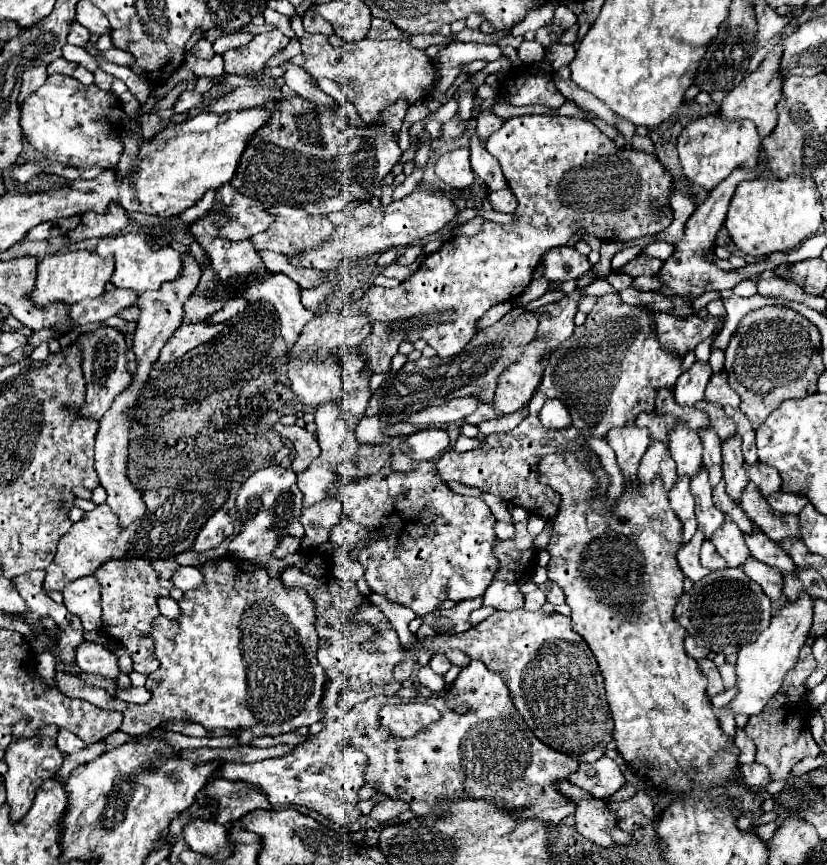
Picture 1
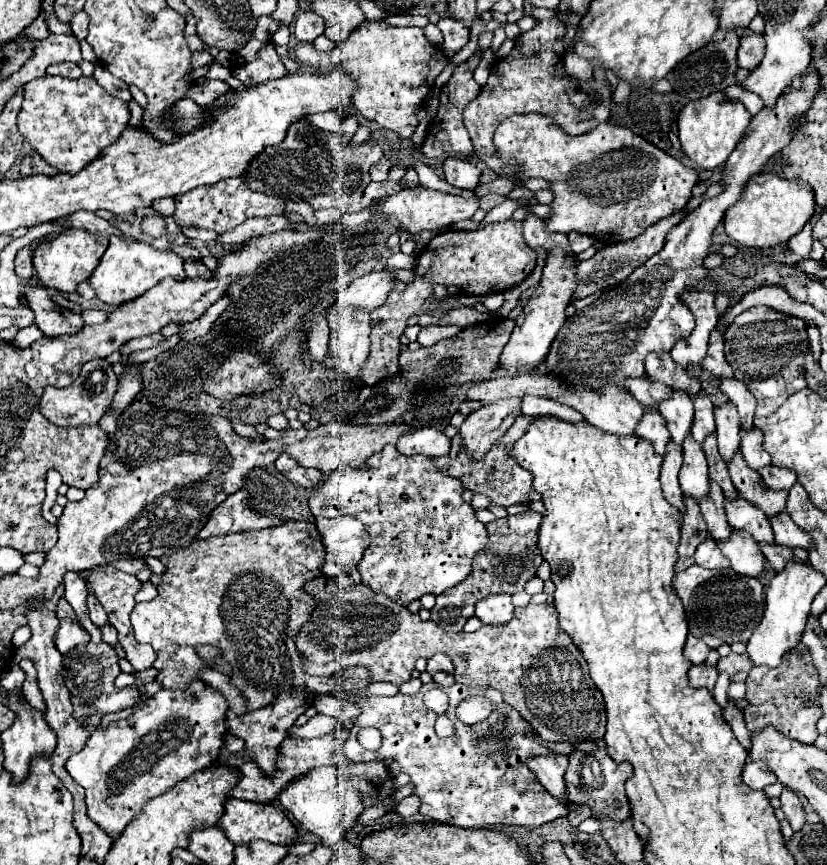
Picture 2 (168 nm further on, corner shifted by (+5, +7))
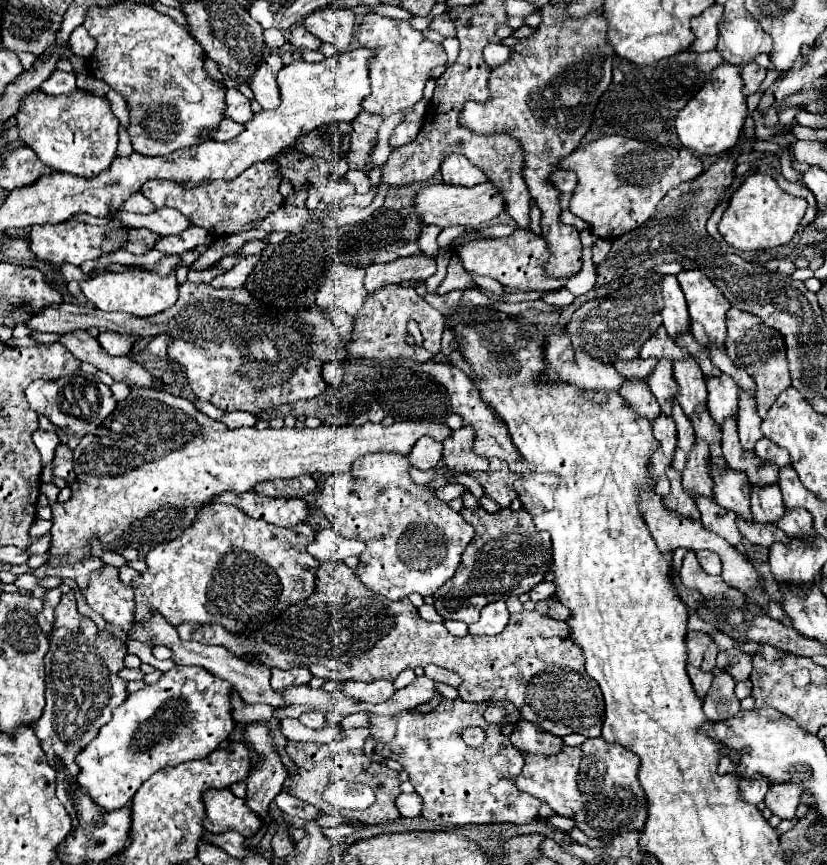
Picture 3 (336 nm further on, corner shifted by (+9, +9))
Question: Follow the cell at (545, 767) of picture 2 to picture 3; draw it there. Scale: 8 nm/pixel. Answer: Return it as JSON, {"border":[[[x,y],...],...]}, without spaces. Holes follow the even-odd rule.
{"border":[[[519,716],[515,722],[515,732],[509,738],[513,746],[529,754],[553,754],[563,746],[563,740],[559,736],[541,730],[541,726],[525,720],[523,716]]]}

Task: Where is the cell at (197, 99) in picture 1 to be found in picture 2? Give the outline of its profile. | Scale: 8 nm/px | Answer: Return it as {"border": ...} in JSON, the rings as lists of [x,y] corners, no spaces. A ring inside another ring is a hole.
{"border":[[[211,80],[211,82],[197,82],[197,84],[191,84],[191,88],[185,92],[185,98],[191,98],[195,100],[201,108],[213,108],[215,100],[223,94],[229,94],[231,88],[221,82],[221,80]]]}

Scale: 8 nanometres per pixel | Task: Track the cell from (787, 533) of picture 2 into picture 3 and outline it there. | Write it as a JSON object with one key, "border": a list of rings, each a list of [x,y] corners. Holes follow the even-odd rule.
{"border":[[[777,484],[751,488],[751,512],[757,522],[775,524],[777,518],[781,518],[783,510],[785,510],[785,504],[781,500],[781,490]]]}

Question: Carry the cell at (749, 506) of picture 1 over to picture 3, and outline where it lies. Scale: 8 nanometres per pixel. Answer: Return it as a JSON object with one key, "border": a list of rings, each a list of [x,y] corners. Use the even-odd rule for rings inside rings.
{"border":[[[727,418],[727,422],[721,426],[723,430],[723,456],[727,460],[727,466],[733,470],[741,470],[749,476],[749,482],[755,486],[769,486],[777,484],[779,468],[775,462],[761,460],[755,452],[743,450],[739,436],[737,436],[737,422],[735,418]]]}

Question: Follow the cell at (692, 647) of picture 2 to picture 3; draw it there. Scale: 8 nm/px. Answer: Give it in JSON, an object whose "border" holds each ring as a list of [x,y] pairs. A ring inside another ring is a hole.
{"border":[[[687,632],[685,642],[687,642],[687,664],[701,666],[705,648],[709,644],[709,634],[705,634],[705,632]]]}

